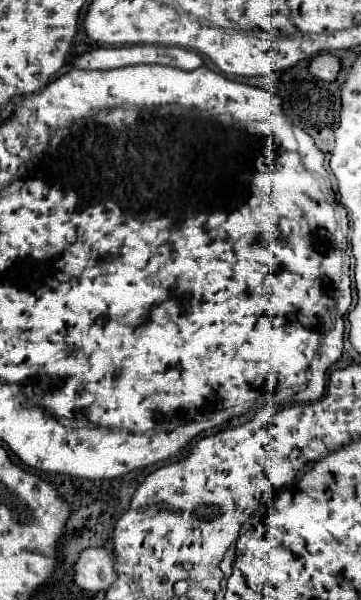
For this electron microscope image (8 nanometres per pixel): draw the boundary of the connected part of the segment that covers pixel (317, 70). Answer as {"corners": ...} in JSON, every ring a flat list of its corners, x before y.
{"corners":[[331,53,317,55,309,65,309,73,323,81,335,81,341,73,341,61,339,61,339,57,335,57]]}

